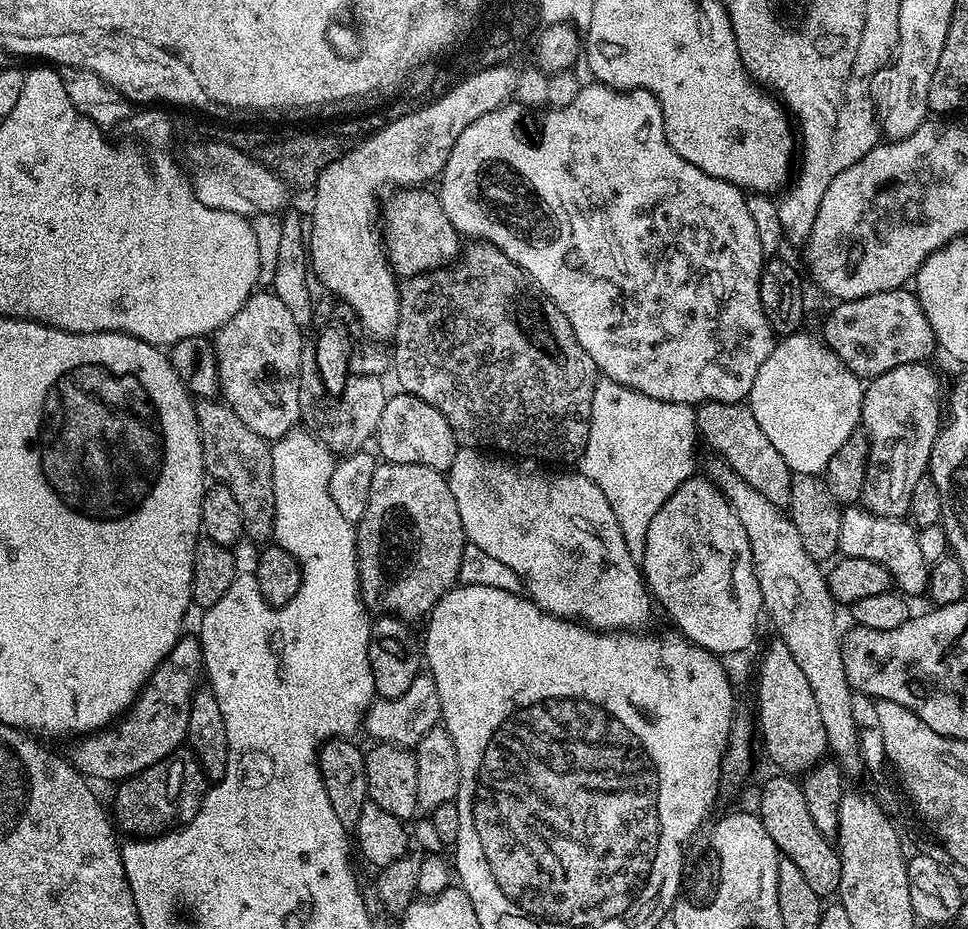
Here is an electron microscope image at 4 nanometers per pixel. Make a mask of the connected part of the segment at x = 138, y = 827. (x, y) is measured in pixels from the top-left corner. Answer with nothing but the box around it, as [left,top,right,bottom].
[110,746,202,838]

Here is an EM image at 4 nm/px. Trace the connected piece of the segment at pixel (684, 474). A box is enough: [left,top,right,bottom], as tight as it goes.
[578,388,698,562]

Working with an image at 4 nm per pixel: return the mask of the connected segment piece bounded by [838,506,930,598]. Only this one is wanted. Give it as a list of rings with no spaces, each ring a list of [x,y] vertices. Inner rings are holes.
[[[848,506],[843,509],[842,534],[838,534],[839,551],[844,556],[866,558],[886,566],[892,575],[892,583],[905,597],[913,598],[928,587],[930,564],[918,550],[917,529],[911,528],[904,518],[875,516],[863,506]]]

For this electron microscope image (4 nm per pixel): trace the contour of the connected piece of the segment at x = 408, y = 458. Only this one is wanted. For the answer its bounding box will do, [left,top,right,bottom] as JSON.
[374,394,458,469]

